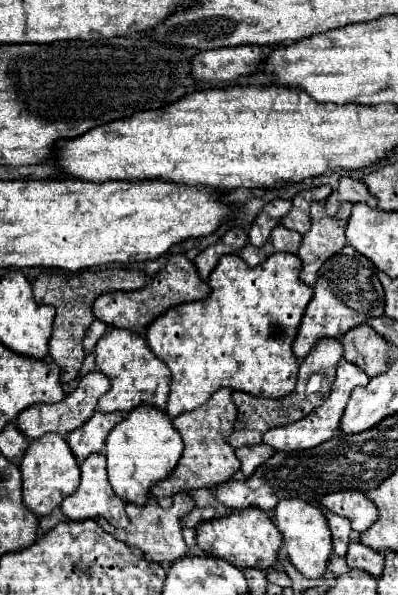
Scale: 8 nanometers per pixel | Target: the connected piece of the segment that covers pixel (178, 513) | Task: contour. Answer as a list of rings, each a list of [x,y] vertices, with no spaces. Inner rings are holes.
[[[178,493],[174,495],[174,505],[164,509],[158,505],[158,501],[148,495],[148,501],[144,505],[136,505],[136,503],[128,503],[126,505],[126,513],[130,517],[130,525],[126,529],[116,529],[112,527],[104,517],[98,517],[96,523],[104,529],[110,531],[116,539],[128,543],[130,547],[138,547],[144,553],[144,559],[154,561],[154,563],[172,563],[180,557],[184,557],[188,553],[188,547],[182,539],[182,527],[180,527],[180,517],[188,515],[194,507],[194,501],[190,499],[188,493]]]

